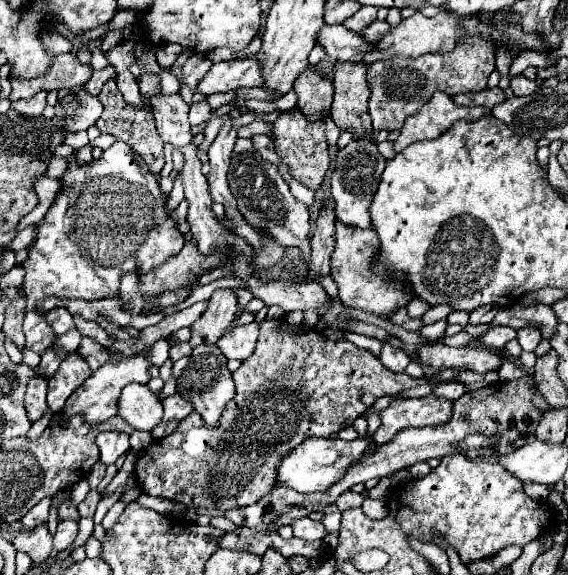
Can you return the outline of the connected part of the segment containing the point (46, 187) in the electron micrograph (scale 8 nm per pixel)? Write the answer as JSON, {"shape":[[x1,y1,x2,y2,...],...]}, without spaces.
{"shape":[[40,175,40,177,36,177,34,189,38,193,38,205,36,205,36,209,32,213,28,213,26,217,20,219,20,222,16,226,16,232,22,231,24,227,28,227,32,223,40,223,40,219,44,217,44,213,48,211,48,207,52,203,52,199,60,191,60,181,58,179,52,179,48,175]]}

